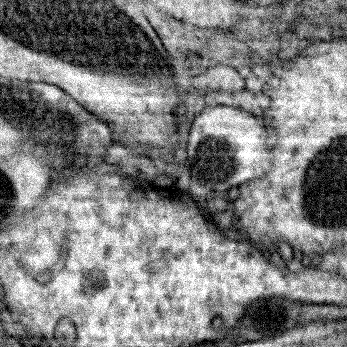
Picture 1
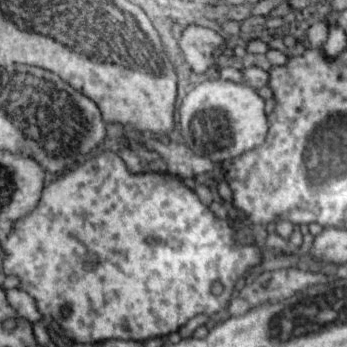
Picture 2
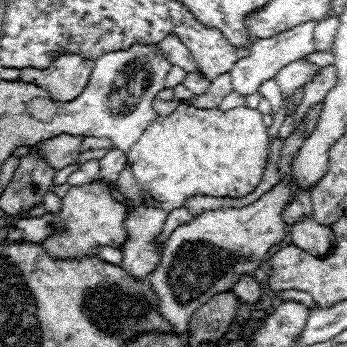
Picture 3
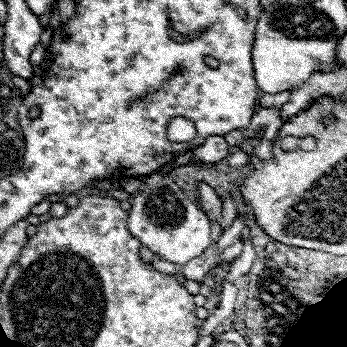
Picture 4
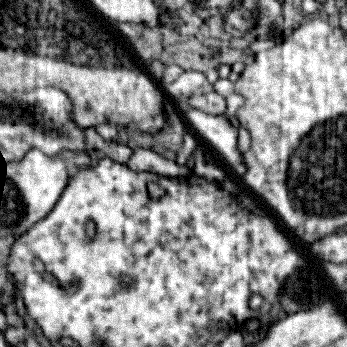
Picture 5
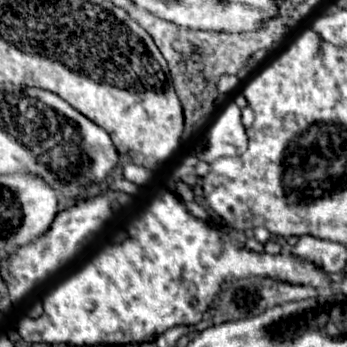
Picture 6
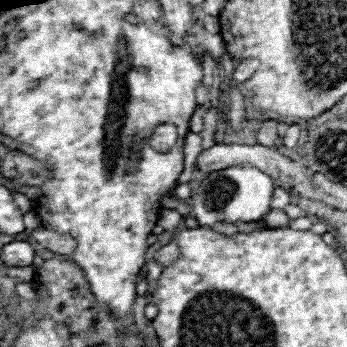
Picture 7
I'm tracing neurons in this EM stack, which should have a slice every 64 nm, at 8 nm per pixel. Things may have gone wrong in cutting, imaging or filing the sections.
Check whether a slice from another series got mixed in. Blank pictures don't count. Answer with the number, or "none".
3

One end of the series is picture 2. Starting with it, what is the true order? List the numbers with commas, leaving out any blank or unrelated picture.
2, 6, 1, 5, 4, 7

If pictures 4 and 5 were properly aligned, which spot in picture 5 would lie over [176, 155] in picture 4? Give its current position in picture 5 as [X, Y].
[177, 176]

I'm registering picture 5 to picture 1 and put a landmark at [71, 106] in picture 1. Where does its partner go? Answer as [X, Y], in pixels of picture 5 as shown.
[76, 109]

